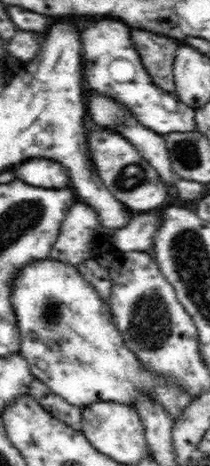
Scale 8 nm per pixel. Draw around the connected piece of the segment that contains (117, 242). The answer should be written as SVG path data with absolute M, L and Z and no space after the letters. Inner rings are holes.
M154 212L133 213L123 229L112 231L109 239L113 250L120 254L130 251L149 251L153 235L159 229L158 214Z

